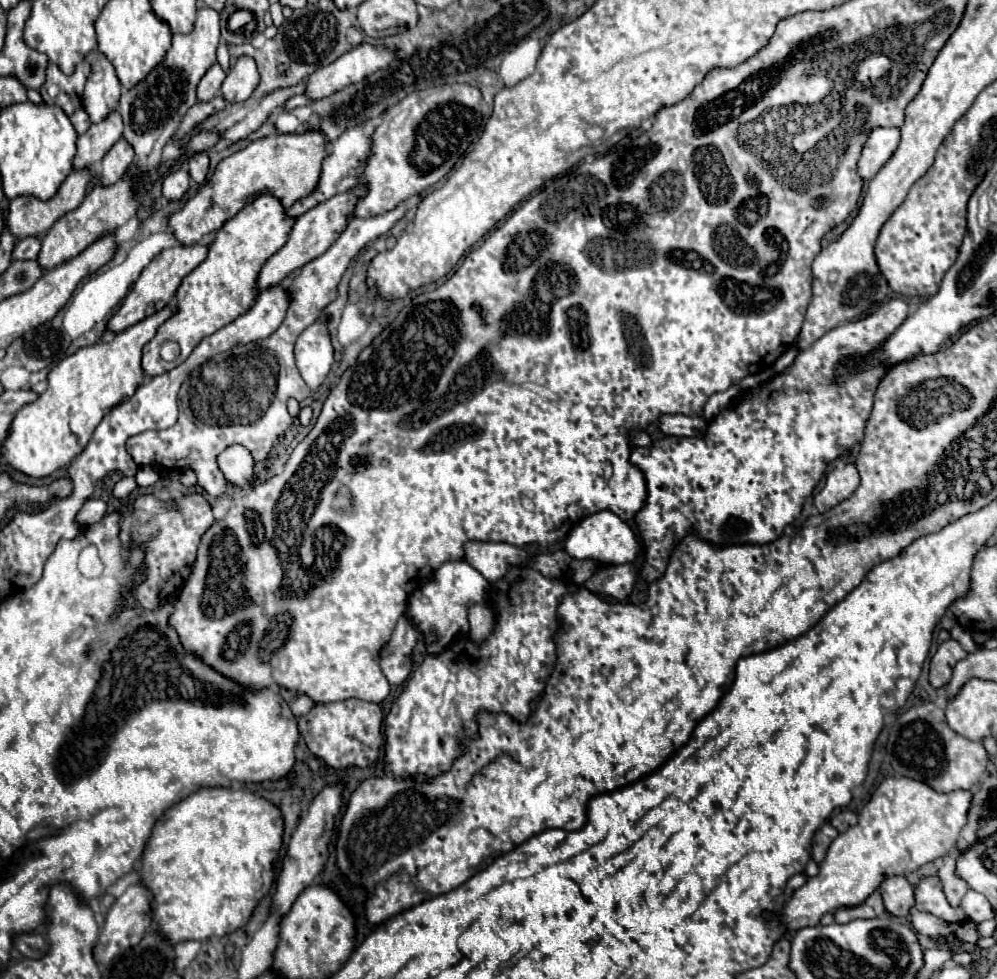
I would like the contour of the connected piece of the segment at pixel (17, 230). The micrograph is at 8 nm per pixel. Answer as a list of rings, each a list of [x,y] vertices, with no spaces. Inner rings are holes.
[[[86,167],[86,169],[76,169],[72,171],[66,181],[60,185],[60,189],[56,191],[56,195],[48,201],[42,201],[38,197],[32,197],[32,195],[22,195],[22,197],[16,197],[10,201],[10,207],[8,207],[8,227],[10,231],[14,231],[16,239],[24,239],[26,235],[38,235],[38,237],[44,237],[46,231],[68,211],[76,209],[82,199],[86,197],[86,191],[88,191],[88,185],[92,183],[92,169]]]

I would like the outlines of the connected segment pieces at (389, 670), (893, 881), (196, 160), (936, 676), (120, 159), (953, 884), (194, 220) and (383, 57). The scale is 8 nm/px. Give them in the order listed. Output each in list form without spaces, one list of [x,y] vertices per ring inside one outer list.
[[[402,617],[380,657],[380,669],[390,685],[402,685],[408,679],[412,671],[412,649],[416,645],[416,637],[416,627]]]
[[[888,877],[880,885],[880,893],[884,899],[884,907],[888,913],[896,917],[908,917],[914,907],[914,889],[904,877]]]
[[[198,153],[188,161],[188,169],[190,169],[190,177],[196,183],[204,183],[206,175],[208,175],[208,167],[210,167],[210,157],[208,153]]]
[[[944,641],[940,643],[936,655],[932,657],[930,661],[930,685],[934,689],[940,689],[944,687],[946,683],[950,683],[952,679],[952,671],[954,671],[954,665],[958,661],[962,661],[968,653],[954,641]]]
[[[122,137],[110,147],[110,151],[102,159],[102,185],[116,183],[132,163],[134,163],[134,149]]]
[[[944,865],[938,873],[940,873],[940,881],[942,881],[942,885],[944,885],[944,893],[946,893],[948,903],[950,903],[952,907],[958,907],[960,901],[962,901],[962,897],[964,897],[966,891],[968,891],[968,885],[954,875],[954,867],[952,867],[952,865]]]
[[[318,131],[256,139],[234,155],[222,159],[210,181],[194,197],[190,197],[182,209],[168,215],[168,225],[180,245],[198,245],[208,233],[218,231],[246,203],[260,195],[272,195],[288,209],[298,199],[314,191],[324,157],[326,143]]]
[[[360,43],[350,49],[346,55],[338,57],[334,63],[320,67],[308,77],[306,95],[310,99],[322,99],[348,87],[350,83],[362,81],[366,75],[372,75],[390,65],[396,59],[396,51],[392,47],[376,47],[370,43]]]

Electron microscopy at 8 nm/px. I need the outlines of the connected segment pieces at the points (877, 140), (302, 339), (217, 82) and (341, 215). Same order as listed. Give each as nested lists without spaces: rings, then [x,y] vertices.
[[[878,127],[868,135],[868,141],[862,149],[860,161],[858,161],[858,175],[868,181],[872,179],[880,167],[892,157],[900,143],[900,129],[884,129]]]
[[[314,323],[306,331],[302,331],[296,341],[296,365],[310,389],[318,389],[322,385],[332,361],[334,349],[326,325]]]
[[[214,63],[198,85],[198,99],[206,101],[206,99],[212,99],[216,93],[220,93],[224,79],[226,79],[226,71],[220,67],[220,63]]]
[[[354,187],[352,191],[348,191],[346,195],[336,195],[332,199],[328,199],[326,203],[320,203],[318,207],[312,207],[310,211],[306,211],[302,217],[296,219],[290,235],[288,235],[288,241],[286,245],[276,251],[262,267],[260,275],[258,275],[258,289],[268,289],[268,287],[274,287],[274,285],[280,285],[288,279],[290,273],[298,271],[300,267],[304,267],[306,263],[310,263],[312,259],[316,259],[318,255],[322,255],[332,243],[334,239],[338,239],[338,235],[346,229],[348,221],[350,221],[350,215],[352,215],[352,209],[356,205],[356,201],[366,193],[364,187]]]

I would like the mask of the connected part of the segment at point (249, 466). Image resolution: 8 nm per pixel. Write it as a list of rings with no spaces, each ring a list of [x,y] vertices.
[[[230,445],[218,455],[218,467],[232,485],[246,485],[254,477],[254,457],[244,445]]]

